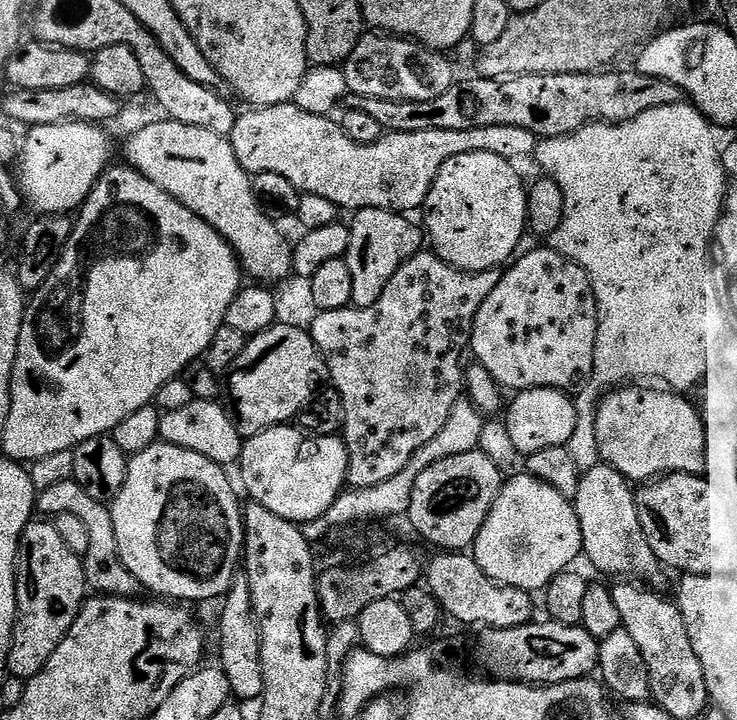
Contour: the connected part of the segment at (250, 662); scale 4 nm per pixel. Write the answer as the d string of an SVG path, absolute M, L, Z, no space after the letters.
M238 574L232 579L232 584L228 588L228 593L222 597L221 604L224 605L220 608L220 660L218 660L218 667L226 674L232 695L237 701L259 701L264 694L262 642L260 641L260 627L252 612L250 582L243 574Z

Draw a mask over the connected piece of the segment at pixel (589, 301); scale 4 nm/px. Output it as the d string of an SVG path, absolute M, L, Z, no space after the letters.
M550 246L536 248L525 256L517 255L506 271L498 286L490 290L490 298L482 302L472 323L470 347L476 355L475 363L482 365L501 389L512 388L513 393L525 392L527 388L558 388L566 393L579 389L592 375L598 334L598 310L590 278Z

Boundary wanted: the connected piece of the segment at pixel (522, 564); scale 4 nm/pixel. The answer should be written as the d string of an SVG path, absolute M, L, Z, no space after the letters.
M527 474L503 481L498 498L486 522L482 522L482 530L478 530L478 538L470 549L478 566L491 580L502 586L526 590L529 594L539 593L558 574L569 571L575 565L572 563L581 559L583 551L582 526L578 522L575 503L569 497L558 494L554 486L546 486L546 482Z

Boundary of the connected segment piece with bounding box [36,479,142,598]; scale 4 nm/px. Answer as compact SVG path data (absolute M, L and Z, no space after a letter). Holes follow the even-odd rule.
M73 479L55 483L38 492L36 498L36 512L44 518L55 518L58 514L75 514L86 525L90 534L90 550L84 555L84 578L87 587L93 593L106 596L127 596L136 598L141 595L140 583L126 570L122 558L118 554L118 538L114 538L114 518L108 504L98 502L82 490ZM93 588L93 589L92 589Z

